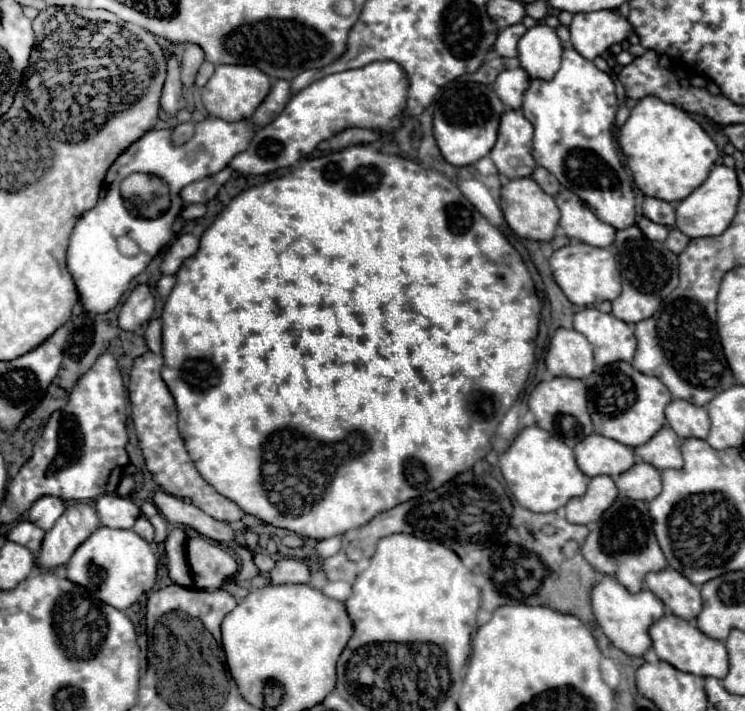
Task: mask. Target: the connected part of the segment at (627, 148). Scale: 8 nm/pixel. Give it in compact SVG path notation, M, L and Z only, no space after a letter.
M653 95L643 97L631 109L629 119L619 129L619 145L637 187L645 195L669 203L677 203L695 191L707 179L707 173L719 157L715 141L689 113Z

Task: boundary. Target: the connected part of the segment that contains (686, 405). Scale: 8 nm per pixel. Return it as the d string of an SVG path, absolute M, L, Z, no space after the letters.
M673 399L665 409L665 417L669 427L681 439L687 439L687 437L705 439L709 433L709 417L705 407L691 405L691 401Z

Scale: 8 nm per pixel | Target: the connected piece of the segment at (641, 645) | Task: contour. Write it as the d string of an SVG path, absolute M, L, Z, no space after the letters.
M603 575L603 579L593 585L591 607L593 607L593 613L595 613L599 627L609 637L609 641L617 649L625 651L631 657L641 657L651 647L651 639L649 639L647 631L659 617L665 615L663 603L649 589L641 589L639 593L629 593L611 575Z

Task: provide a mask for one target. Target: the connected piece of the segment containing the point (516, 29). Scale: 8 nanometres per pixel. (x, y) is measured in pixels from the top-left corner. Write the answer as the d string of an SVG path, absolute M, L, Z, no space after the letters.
M521 23L501 29L495 39L495 53L501 57L517 57L517 41L525 31L527 29Z

